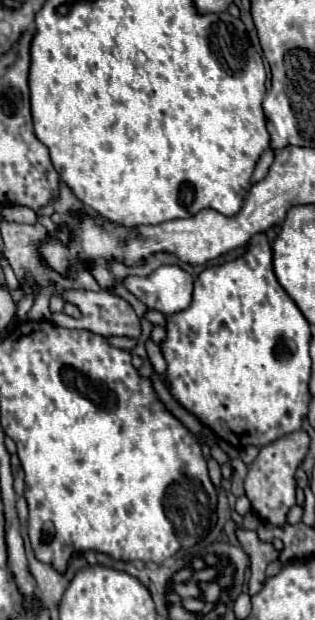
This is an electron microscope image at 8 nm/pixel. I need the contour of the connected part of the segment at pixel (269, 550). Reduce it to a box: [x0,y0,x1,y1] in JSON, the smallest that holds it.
[236,527,280,595]

